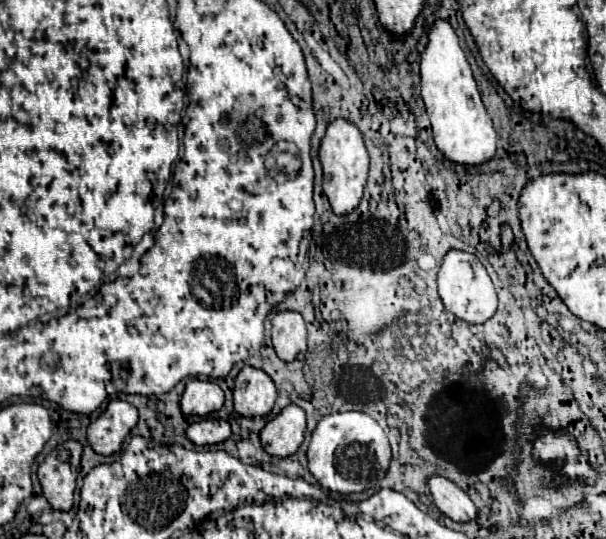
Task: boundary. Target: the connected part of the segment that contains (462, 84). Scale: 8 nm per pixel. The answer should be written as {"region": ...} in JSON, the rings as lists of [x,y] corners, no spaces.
{"region":[[[446,19],[434,21],[428,43],[420,61],[422,73],[422,99],[432,123],[432,135],[436,147],[446,159],[464,165],[480,165],[496,153],[496,131],[486,107],[480,99],[470,63],[460,45],[458,35]]]}

